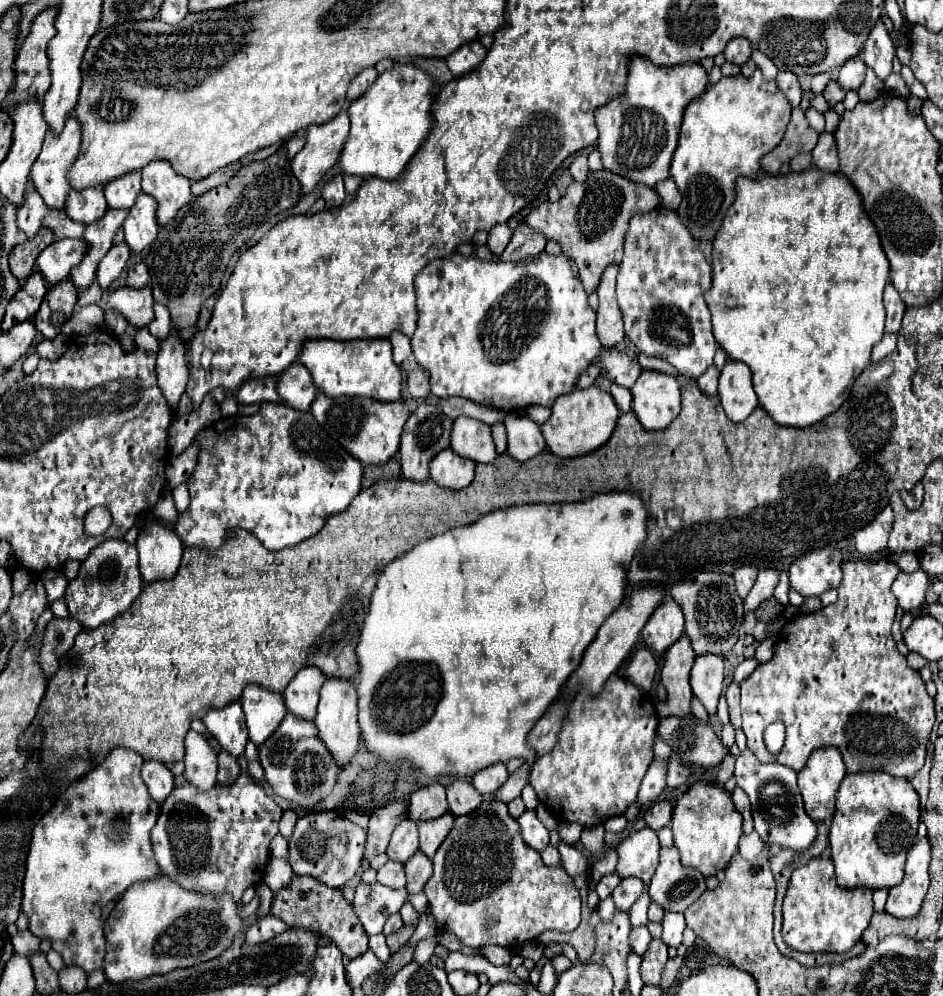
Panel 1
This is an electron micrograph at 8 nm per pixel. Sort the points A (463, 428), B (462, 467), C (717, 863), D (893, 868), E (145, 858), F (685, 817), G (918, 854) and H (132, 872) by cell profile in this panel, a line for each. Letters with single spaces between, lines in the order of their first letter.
A
B
C F
D
E H
G

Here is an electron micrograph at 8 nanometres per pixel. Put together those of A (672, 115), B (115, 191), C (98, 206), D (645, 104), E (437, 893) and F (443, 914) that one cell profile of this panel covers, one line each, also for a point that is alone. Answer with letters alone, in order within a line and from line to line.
A D
B
C
E F

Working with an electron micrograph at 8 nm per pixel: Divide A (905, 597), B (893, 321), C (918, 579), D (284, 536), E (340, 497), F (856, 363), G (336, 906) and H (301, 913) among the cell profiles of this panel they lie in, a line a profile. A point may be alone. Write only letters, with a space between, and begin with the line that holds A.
A C
B
D E
F
G H

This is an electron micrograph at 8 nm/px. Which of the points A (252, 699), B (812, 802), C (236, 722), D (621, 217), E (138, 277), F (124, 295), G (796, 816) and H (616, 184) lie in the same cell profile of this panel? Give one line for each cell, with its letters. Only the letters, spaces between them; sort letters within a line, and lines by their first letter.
A
B
C
D H
E
F
G

